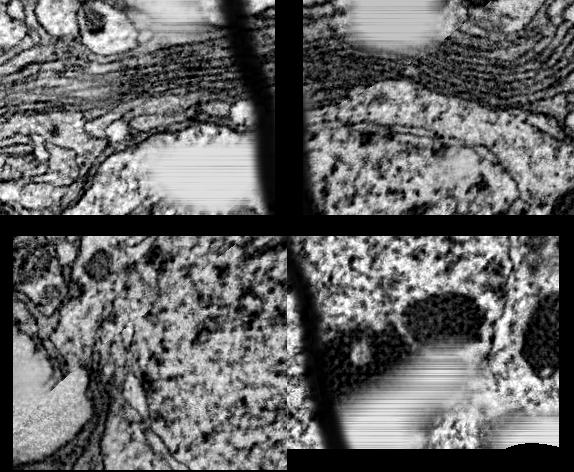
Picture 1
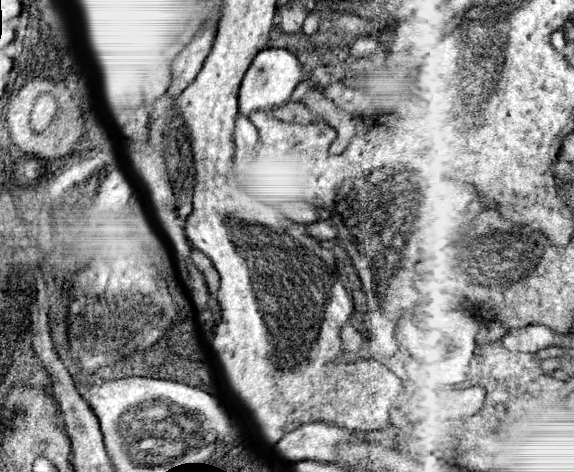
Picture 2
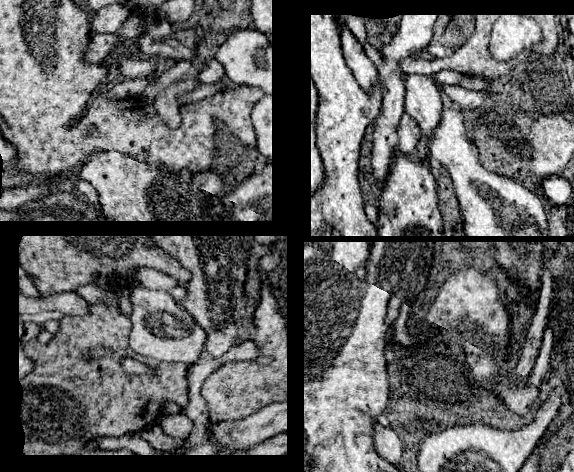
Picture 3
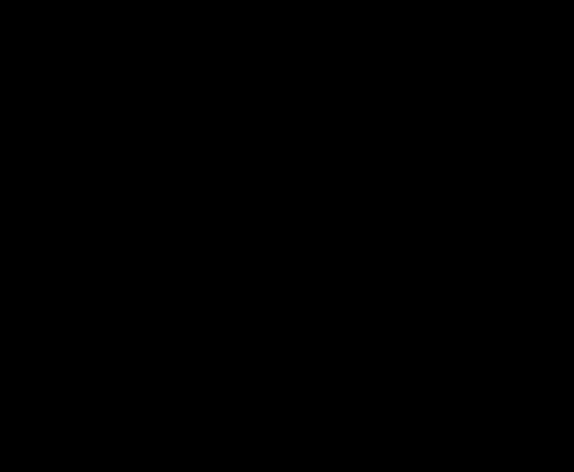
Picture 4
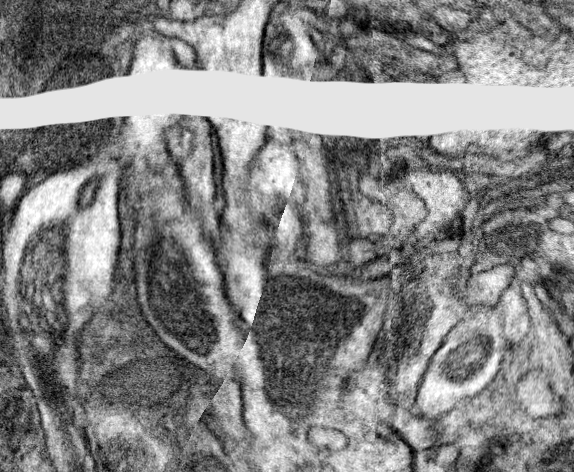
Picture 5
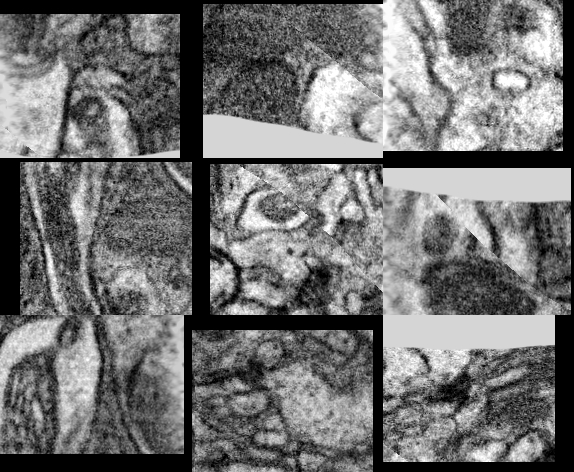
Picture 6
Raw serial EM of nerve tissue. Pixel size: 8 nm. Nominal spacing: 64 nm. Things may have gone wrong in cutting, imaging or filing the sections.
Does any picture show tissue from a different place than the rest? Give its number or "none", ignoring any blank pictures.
1

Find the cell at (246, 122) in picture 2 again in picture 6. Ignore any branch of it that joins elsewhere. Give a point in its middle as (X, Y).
(439, 223)

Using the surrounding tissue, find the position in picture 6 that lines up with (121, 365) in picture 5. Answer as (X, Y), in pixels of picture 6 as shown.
(131, 203)

